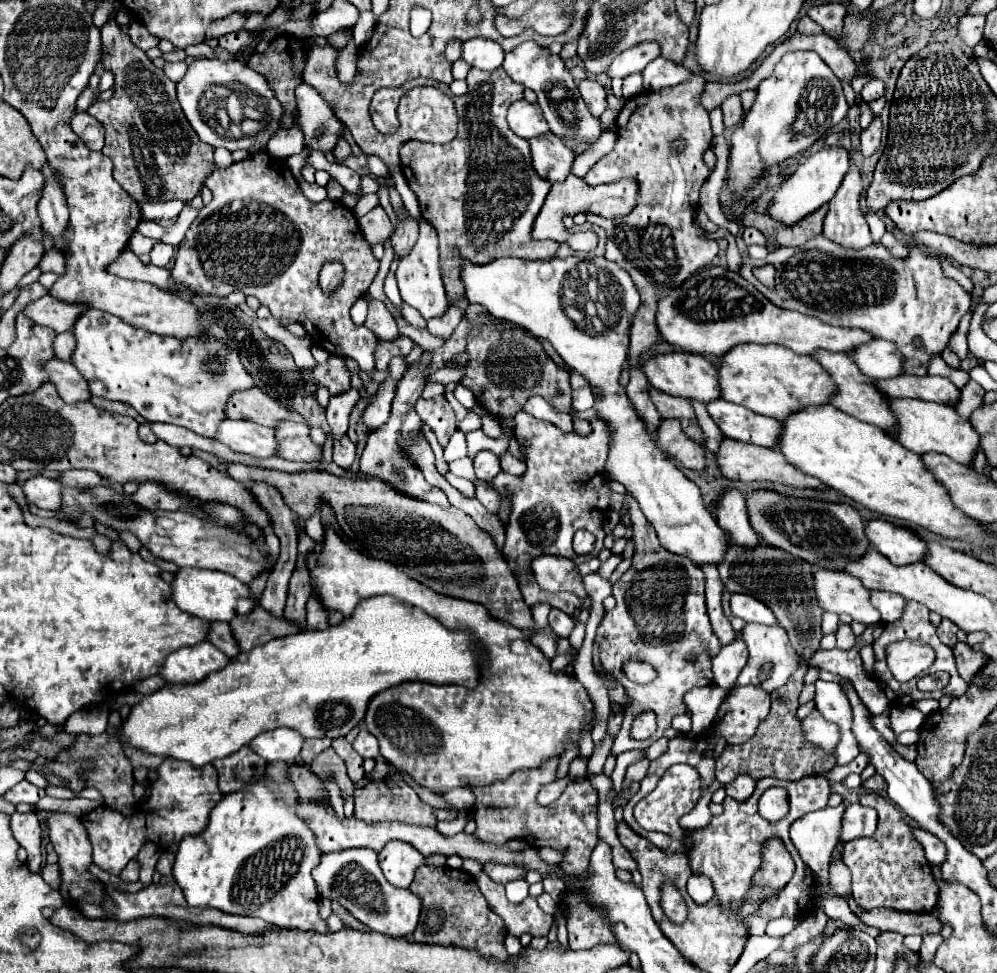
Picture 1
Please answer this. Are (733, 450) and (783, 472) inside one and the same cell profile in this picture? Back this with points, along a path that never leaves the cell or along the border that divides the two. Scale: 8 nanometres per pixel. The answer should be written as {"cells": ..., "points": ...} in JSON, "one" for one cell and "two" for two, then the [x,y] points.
{"cells":"one","points":[[758,465]]}

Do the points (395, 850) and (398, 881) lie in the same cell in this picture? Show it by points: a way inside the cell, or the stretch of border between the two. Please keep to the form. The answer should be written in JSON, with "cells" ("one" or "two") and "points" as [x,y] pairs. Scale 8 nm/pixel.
{"cells":"one","points":[[395,866]]}

